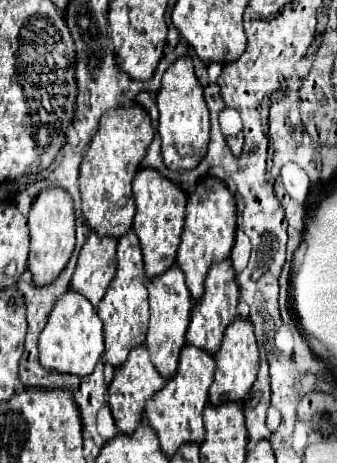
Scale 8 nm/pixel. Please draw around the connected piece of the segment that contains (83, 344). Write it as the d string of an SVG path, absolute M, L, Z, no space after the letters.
M70 289L66 295L62 295L62 299L58 299L58 303L54 303L54 311L50 311L46 327L42 329L38 349L40 363L48 371L74 373L82 377L90 375L104 351L102 321L96 313L96 307L90 305L90 301L84 295L78 295L78 291Z

